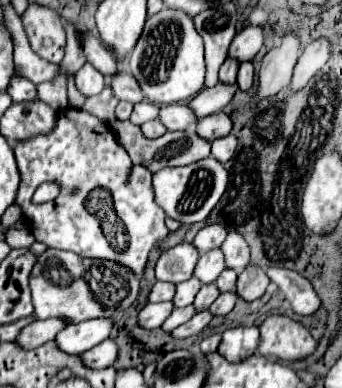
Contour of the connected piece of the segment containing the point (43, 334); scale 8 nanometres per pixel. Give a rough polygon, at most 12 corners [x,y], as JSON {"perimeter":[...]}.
{"perimeter":[[34,320],[16,338],[22,348],[38,348],[56,340],[68,322]]}

